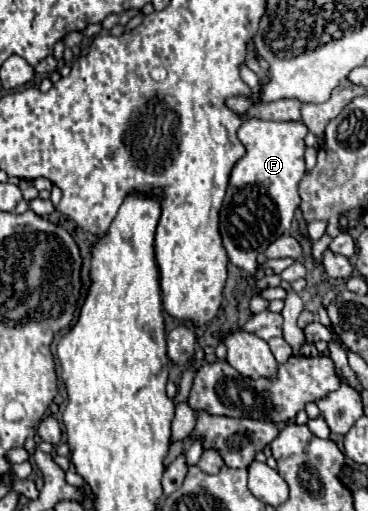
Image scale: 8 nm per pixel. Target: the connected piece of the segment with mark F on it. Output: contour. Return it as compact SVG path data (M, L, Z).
M248 118L238 130L246 154L236 162L230 174L230 184L220 210L220 234L230 262L244 272L256 268L256 256L290 230L294 212L300 206L298 184L306 172L306 134L308 126L302 120L266 122Z

